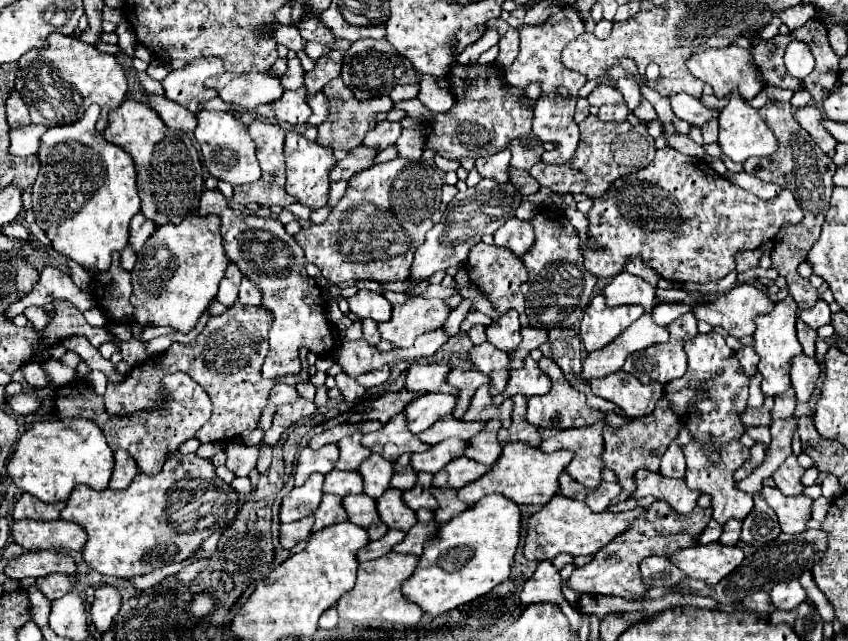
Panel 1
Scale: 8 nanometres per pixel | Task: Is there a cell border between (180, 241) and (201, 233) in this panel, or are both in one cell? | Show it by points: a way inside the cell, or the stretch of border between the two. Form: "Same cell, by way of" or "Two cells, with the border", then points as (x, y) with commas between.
Same cell, by way of (195, 248)

